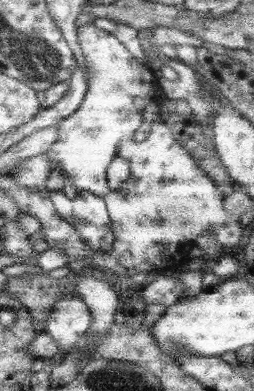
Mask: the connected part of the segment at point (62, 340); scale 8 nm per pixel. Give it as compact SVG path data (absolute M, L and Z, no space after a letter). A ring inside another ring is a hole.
M79 296L60 301L46 325L46 331L60 345L60 354L68 354L87 334L92 315L86 301Z

